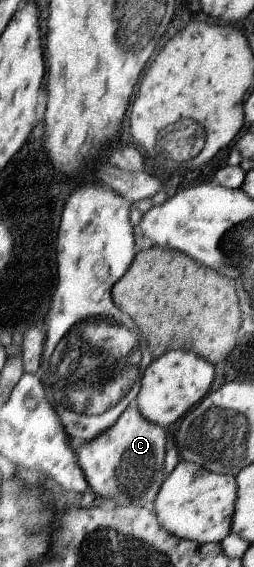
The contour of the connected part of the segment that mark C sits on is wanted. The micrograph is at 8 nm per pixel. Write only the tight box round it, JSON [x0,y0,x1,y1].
[75,400,166,506]

